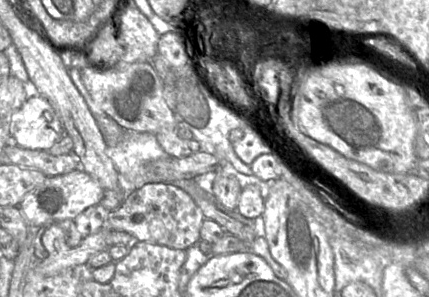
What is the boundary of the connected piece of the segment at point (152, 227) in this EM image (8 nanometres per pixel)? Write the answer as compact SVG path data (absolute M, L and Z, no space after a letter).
M148 183L133 190L121 206L108 213L108 228L131 234L137 241L187 250L200 241L200 228L205 219L194 199L171 183Z

